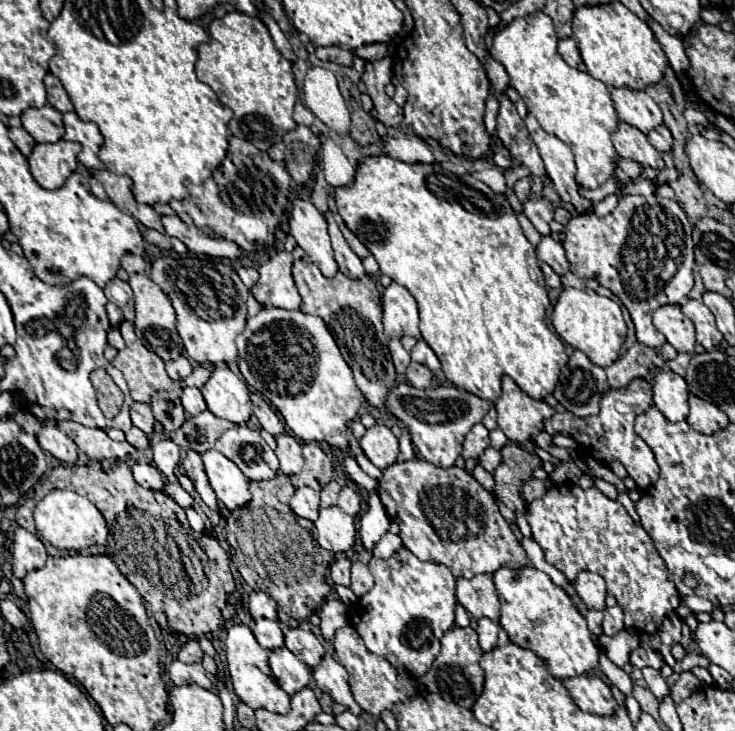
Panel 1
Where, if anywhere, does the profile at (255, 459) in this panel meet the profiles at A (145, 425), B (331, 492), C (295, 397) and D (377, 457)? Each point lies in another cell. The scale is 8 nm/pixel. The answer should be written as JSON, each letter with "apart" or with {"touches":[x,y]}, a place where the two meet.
{"A":"apart","B":"apart","C":"apart","D":"apart"}

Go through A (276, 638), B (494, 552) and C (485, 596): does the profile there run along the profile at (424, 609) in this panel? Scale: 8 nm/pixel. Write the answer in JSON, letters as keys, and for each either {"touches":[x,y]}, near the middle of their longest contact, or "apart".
{"A":"apart","B":{"touches":[430,559]},"C":{"touches":[455,592]}}

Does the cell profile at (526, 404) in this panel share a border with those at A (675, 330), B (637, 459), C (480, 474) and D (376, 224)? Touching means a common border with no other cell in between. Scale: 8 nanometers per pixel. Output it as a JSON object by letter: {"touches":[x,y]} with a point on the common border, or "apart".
{"A":"apart","B":{"touches":[546,419]},"C":"apart","D":{"touches":[517,385]}}

